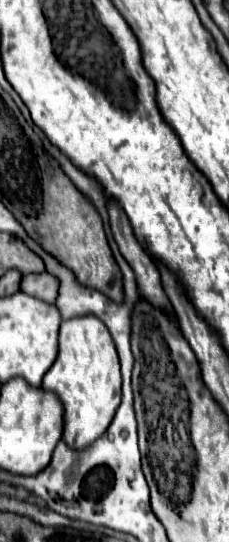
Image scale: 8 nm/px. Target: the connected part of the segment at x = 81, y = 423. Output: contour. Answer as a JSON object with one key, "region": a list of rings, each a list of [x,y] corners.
{"region":[[[84,315],[60,325],[58,357],[44,375],[42,389],[54,393],[62,403],[62,441],[70,449],[82,451],[104,435],[120,405],[120,361],[112,337],[108,337],[108,329],[104,329],[104,323],[98,317]]]}

